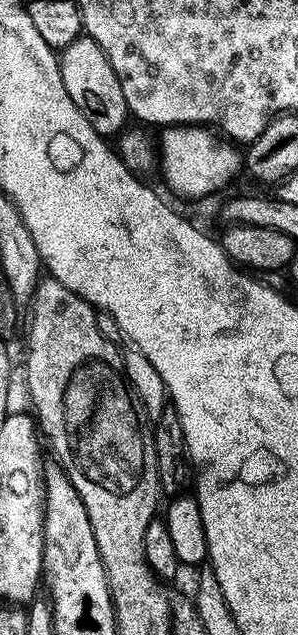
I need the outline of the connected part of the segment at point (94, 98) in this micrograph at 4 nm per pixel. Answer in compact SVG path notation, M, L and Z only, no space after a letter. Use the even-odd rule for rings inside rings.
M83 33L75 41L71 41L71 45L60 48L59 73L71 101L75 101L75 109L79 109L79 113L83 113L87 121L91 121L91 129L106 137L116 136L126 130L131 116L123 97L123 85L119 85L119 77L115 77L115 69L111 69L107 53L99 49L91 36Z

